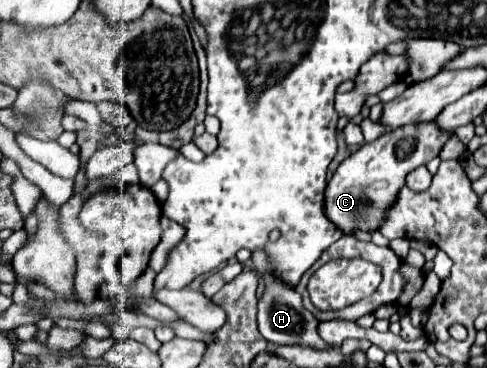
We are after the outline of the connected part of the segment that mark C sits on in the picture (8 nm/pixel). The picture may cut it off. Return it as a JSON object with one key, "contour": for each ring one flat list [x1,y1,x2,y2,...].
{"contour":[[432,122,408,124,404,128,382,134,374,142,360,146,356,152,340,162,338,170,334,172,324,190,326,218,336,224,342,234,354,234,356,230,372,234,380,230,388,208,396,204,396,194,402,186,406,186,408,172,428,164,434,156,438,156,448,136,450,134,438,130]]}

